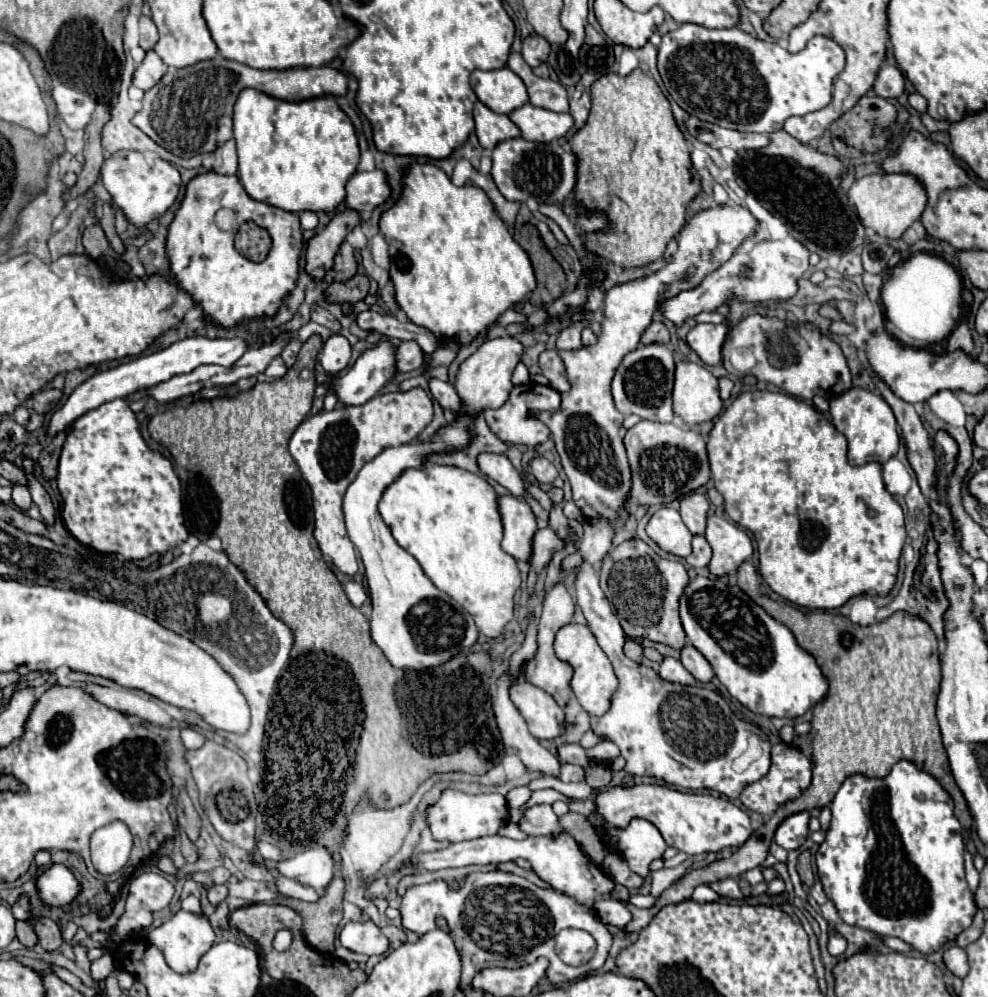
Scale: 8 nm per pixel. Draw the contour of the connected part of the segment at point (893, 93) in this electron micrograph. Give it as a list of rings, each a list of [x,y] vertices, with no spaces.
[[[884,64],[876,76],[874,92],[882,98],[898,98],[904,92],[904,86],[906,86],[906,78],[900,72],[900,68]]]

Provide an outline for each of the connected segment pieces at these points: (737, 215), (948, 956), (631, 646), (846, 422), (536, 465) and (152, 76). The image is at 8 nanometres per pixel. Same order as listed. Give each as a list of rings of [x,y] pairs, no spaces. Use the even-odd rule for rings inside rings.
[[[740,206],[708,208],[704,212],[698,212],[694,218],[690,218],[688,224],[682,228],[682,232],[678,236],[678,254],[682,256],[686,250],[690,250],[690,246],[710,246],[712,258],[724,262],[734,254],[734,250],[744,240],[744,236],[752,234],[754,224],[756,224],[756,220],[746,208],[740,208]]]
[[[950,946],[946,952],[944,952],[944,964],[960,978],[966,976],[968,972],[968,956],[962,948],[956,948],[956,946]]]
[[[626,640],[624,644],[624,654],[630,658],[630,660],[636,660],[642,664],[642,658],[644,658],[644,650],[642,650],[642,644],[634,642],[634,640]]]
[[[850,388],[842,392],[840,396],[830,400],[830,416],[838,432],[842,432],[848,438],[848,462],[854,466],[866,464],[866,462],[884,462],[892,458],[898,452],[900,438],[898,438],[898,424],[890,410],[890,406],[884,402],[884,398],[872,390],[866,388]]]
[[[544,456],[534,458],[534,460],[530,462],[530,468],[532,468],[534,478],[536,478],[538,482],[542,482],[542,484],[552,484],[552,480],[558,476],[554,464],[548,462]]]
[[[148,52],[144,62],[136,68],[134,72],[134,80],[132,84],[136,88],[142,88],[142,90],[148,90],[152,88],[154,84],[160,82],[160,78],[164,76],[164,72],[168,72],[168,66],[160,60],[160,56],[156,56],[156,52]]]

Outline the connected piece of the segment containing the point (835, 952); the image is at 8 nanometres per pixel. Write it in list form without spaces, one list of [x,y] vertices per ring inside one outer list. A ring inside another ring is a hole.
[[[832,928],[830,930],[830,936],[828,936],[828,952],[832,956],[842,956],[844,950],[846,950],[846,938]]]

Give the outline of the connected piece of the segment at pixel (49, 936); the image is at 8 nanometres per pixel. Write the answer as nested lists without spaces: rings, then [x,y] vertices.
[[[42,918],[42,920],[34,926],[34,930],[36,930],[36,934],[38,934],[38,944],[40,944],[44,950],[52,952],[52,950],[56,950],[56,948],[62,944],[62,934],[60,934],[60,928],[56,926],[56,922],[52,922],[52,920],[48,920],[48,918]]]

